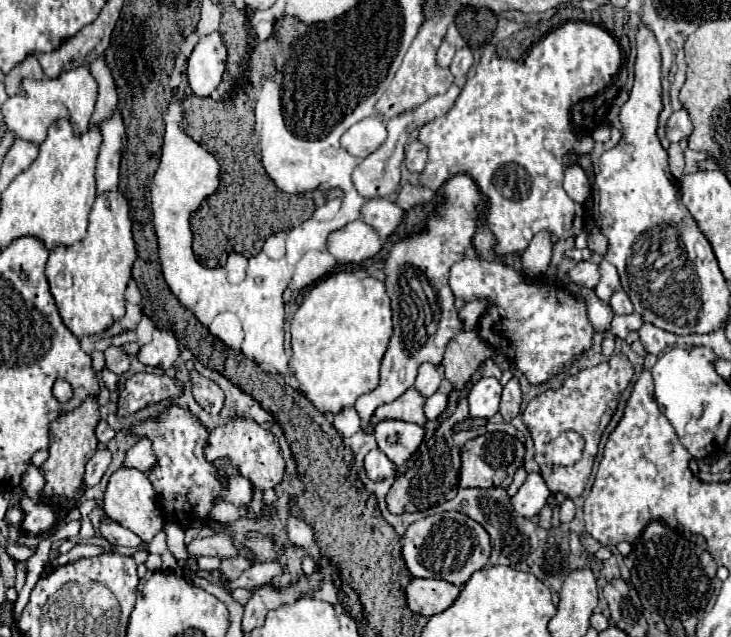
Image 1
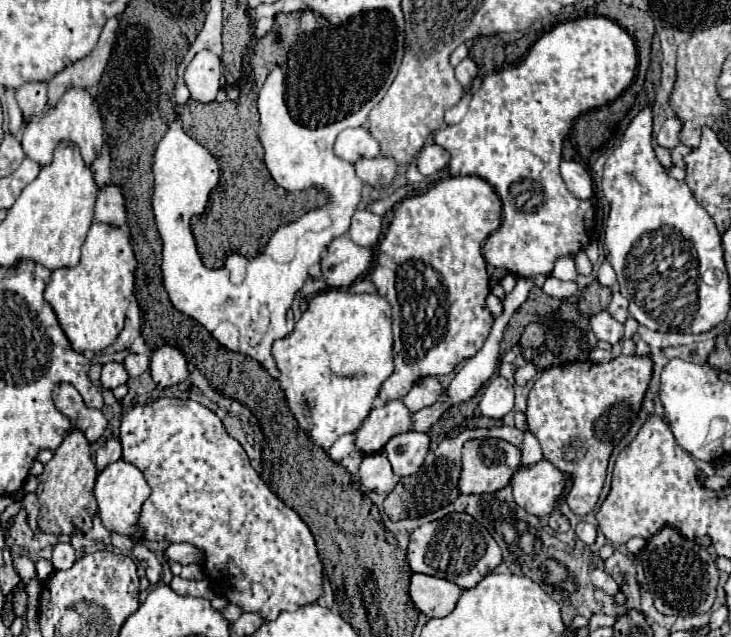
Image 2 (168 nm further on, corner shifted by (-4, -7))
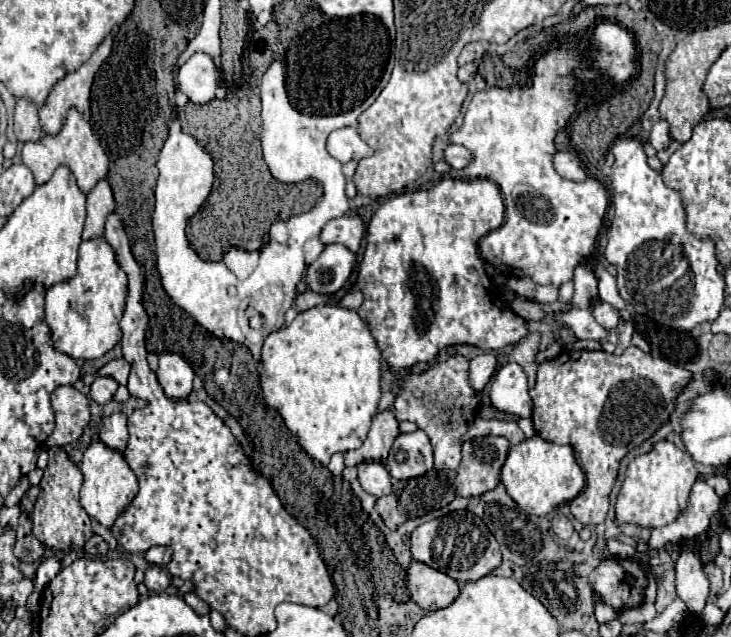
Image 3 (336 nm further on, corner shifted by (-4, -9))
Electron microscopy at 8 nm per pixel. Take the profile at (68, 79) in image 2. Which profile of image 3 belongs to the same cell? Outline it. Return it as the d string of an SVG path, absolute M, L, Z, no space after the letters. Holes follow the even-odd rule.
M107 36L95 50L95 54L79 70L67 74L51 90L47 104L43 108L39 108L39 124L41 124L43 134L55 136L61 130L69 108L75 108L79 112L89 110L93 76L105 62L105 58L109 56L111 44L113 44L113 38Z

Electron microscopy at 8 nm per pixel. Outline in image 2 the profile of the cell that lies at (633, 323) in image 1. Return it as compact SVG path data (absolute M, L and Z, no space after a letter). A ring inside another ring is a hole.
M599 312L599 314L591 316L591 330L595 332L597 340L617 344L619 340L623 340L625 326L621 322L617 322L609 312Z

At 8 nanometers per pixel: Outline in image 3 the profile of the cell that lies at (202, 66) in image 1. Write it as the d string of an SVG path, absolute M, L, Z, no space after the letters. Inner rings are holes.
M193 54L177 72L177 86L195 104L205 104L215 98L219 86L219 70L211 56Z

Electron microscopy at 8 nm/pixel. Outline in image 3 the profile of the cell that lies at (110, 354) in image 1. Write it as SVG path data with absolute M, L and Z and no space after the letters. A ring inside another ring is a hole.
M97 376L95 382L93 382L93 386L91 386L91 398L93 398L93 402L97 402L97 404L107 404L107 402L113 398L117 386L119 386L119 384L117 384L113 378Z

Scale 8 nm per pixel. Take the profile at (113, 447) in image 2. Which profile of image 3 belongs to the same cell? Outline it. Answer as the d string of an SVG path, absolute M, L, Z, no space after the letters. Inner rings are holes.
M119 412L119 414L111 414L109 418L105 418L103 428L99 432L99 438L105 444L109 444L111 448L117 448L119 452L123 452L127 446L127 440L129 440L127 416L123 412Z

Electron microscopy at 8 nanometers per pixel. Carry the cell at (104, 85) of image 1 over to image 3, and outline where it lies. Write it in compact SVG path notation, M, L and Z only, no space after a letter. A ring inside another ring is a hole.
M101 180L93 192L87 194L87 220L83 228L83 240L99 238L105 232L105 220L115 210L113 194L107 180Z

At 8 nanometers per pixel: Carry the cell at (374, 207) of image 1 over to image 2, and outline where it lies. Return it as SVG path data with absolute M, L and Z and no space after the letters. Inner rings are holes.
M359 208L355 214L353 214L353 222L351 222L351 228L349 228L349 238L353 238L353 242L357 242L359 246L369 246L369 248L375 248L381 240L381 234L383 234L383 216L377 216L369 210L363 210Z

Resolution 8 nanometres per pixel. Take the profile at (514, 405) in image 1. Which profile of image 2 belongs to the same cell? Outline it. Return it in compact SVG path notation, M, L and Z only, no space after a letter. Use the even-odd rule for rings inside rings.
M525 364L523 368L519 368L519 370L515 372L515 384L517 384L517 386L525 386L525 382L529 382L535 374L537 374L535 366L533 366L533 364Z

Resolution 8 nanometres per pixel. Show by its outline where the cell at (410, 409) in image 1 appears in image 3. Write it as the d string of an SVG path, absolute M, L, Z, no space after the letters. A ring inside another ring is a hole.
M387 410L387 412L375 414L363 446L357 450L345 452L345 466L357 466L361 462L371 462L371 460L383 462L397 436L399 436L399 422L395 420L393 412Z

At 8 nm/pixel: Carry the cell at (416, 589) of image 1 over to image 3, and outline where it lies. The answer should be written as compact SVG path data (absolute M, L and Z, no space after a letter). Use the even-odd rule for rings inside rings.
M411 562L407 570L407 590L423 610L439 610L459 596L459 584L423 562Z

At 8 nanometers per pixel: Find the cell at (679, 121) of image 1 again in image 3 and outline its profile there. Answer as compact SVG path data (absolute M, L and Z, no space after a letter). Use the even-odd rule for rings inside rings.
M659 120L653 124L651 128L651 136L649 136L649 144L659 152L659 150L665 150L671 142L671 136L669 136L669 124L665 120Z

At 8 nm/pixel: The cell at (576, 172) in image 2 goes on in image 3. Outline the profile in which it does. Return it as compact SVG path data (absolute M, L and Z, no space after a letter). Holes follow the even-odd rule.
M555 152L553 168L567 180L581 182L581 180L587 178L587 174L585 174L585 170L581 166L581 160L573 152Z

